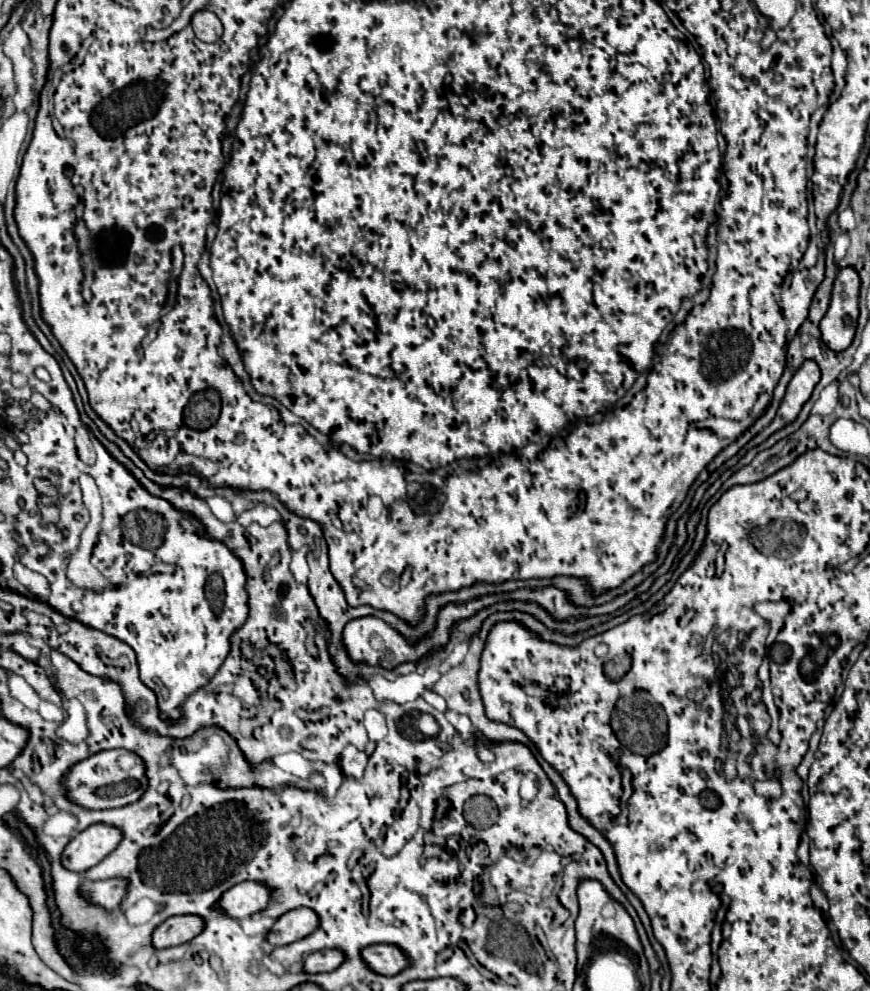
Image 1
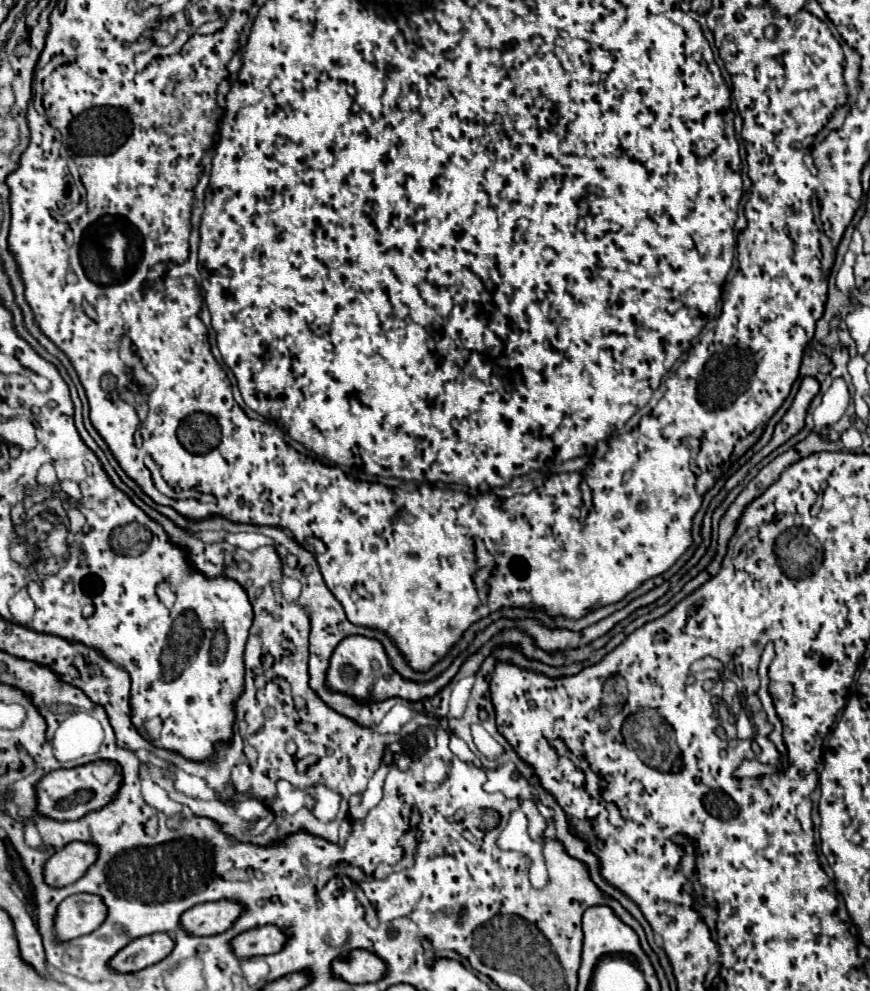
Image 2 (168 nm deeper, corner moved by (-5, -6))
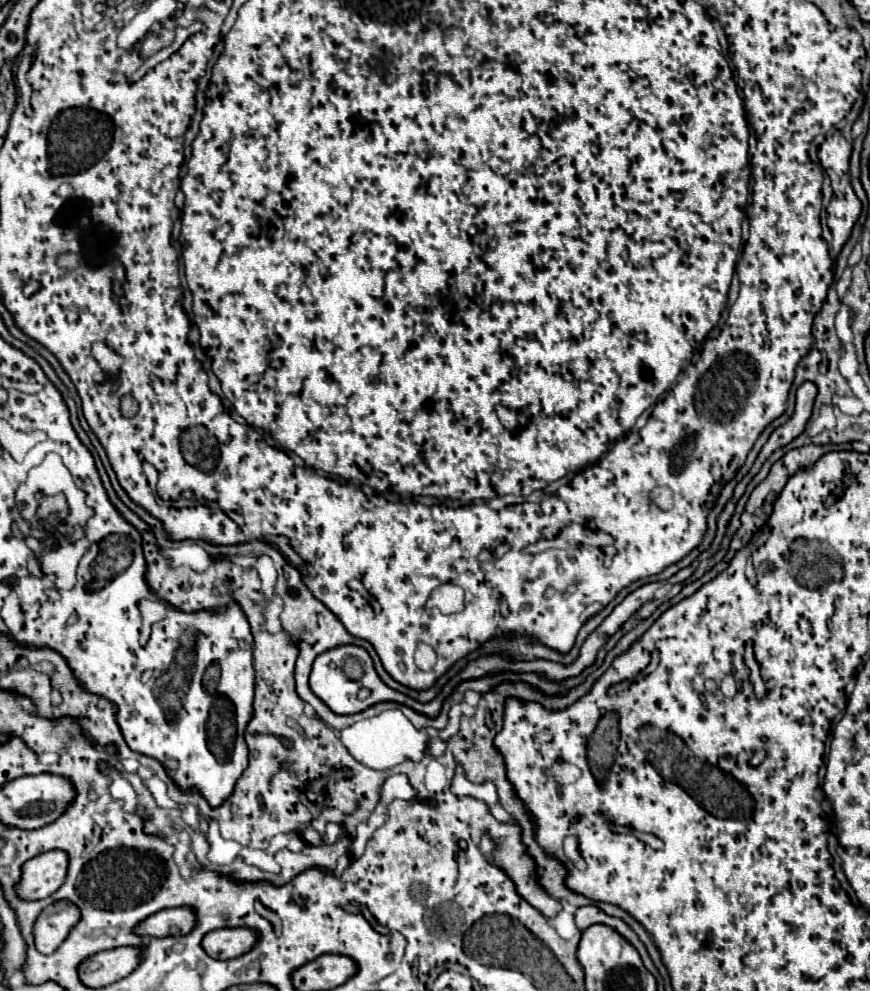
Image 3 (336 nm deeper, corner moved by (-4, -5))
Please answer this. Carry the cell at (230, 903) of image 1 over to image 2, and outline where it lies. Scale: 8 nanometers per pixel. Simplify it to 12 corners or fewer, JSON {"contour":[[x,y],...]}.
{"contour":[[232,901],[200,903],[180,915],[188,935],[224,933],[238,919]]}

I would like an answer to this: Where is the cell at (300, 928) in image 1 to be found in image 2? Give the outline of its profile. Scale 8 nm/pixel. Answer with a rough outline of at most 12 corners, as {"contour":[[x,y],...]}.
{"contour":[[272,925],[230,941],[240,959],[276,953],[286,935]]}

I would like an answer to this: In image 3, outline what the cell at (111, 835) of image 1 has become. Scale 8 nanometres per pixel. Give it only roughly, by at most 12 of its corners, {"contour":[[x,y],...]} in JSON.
{"contour":[[63,850],[31,858],[23,866],[17,894],[41,900],[67,878]]}

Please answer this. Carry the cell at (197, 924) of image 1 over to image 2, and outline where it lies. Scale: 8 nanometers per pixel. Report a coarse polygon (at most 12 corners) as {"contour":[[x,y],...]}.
{"contour":[[164,933],[130,941],[110,959],[116,973],[134,973],[172,951]]}

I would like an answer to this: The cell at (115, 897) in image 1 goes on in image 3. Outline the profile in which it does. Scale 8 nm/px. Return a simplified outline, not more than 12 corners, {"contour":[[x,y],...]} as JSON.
{"contour":[[53,902],[35,922],[35,946],[51,954],[79,922],[73,902]]}

